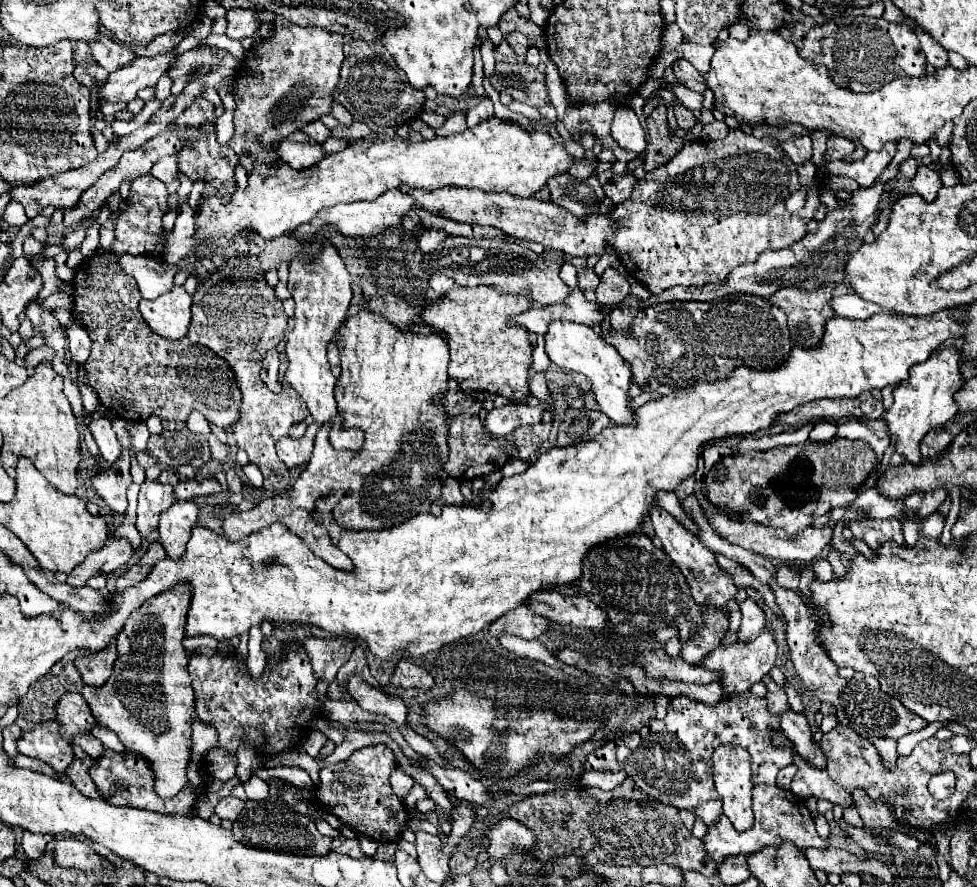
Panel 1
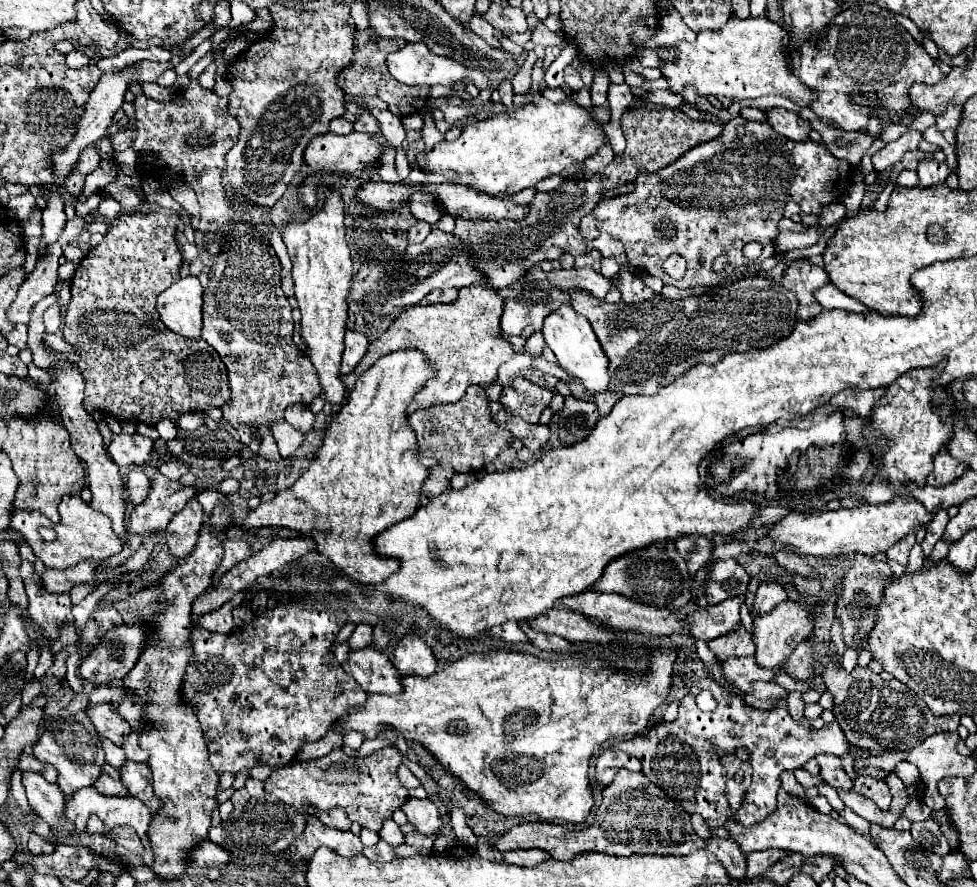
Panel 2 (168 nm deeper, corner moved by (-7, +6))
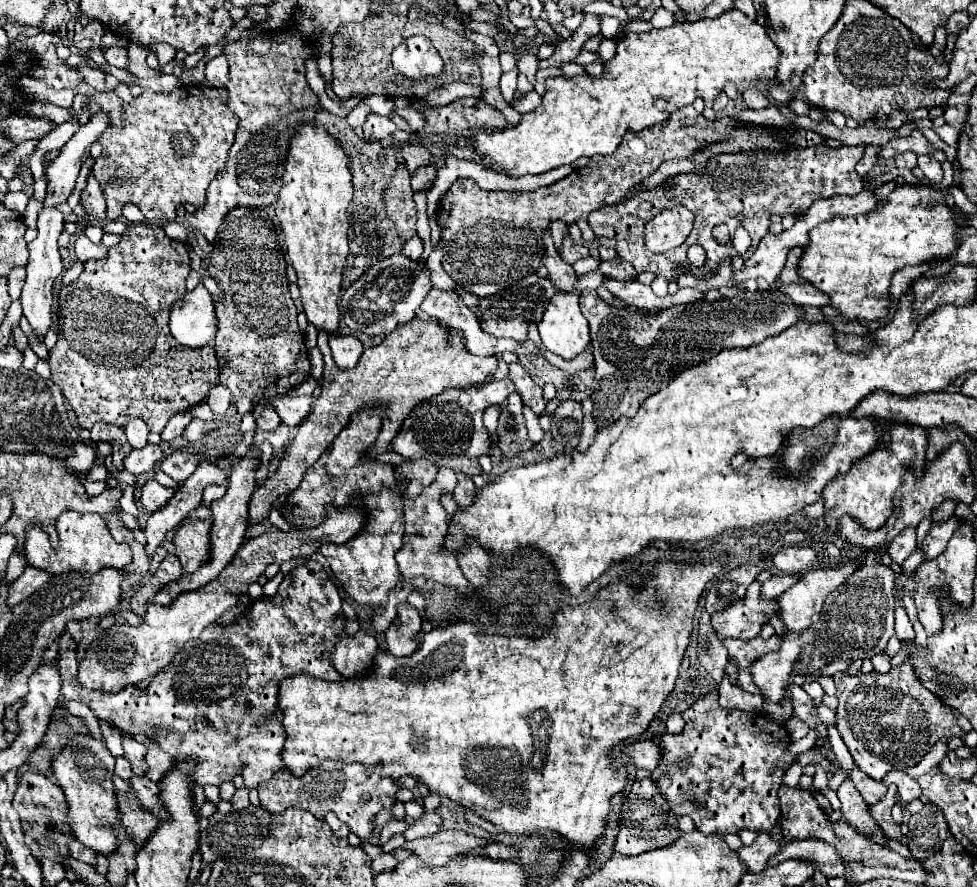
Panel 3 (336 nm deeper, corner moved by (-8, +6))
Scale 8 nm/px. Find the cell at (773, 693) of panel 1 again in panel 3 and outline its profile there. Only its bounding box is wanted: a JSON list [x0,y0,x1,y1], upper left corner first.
[786,718,810,740]

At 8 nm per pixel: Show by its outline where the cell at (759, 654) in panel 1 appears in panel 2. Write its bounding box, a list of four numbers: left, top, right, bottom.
[753,600,817,668]

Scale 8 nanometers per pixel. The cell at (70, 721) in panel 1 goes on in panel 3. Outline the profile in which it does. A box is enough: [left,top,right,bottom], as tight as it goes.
[122,734,146,774]

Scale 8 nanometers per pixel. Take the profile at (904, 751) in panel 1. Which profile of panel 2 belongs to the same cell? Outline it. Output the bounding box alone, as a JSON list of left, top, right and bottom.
[853,751,907,771]

